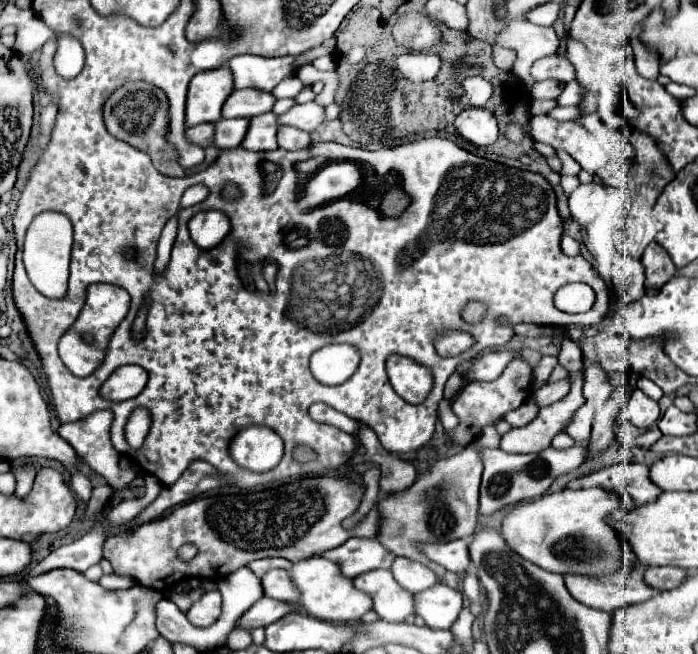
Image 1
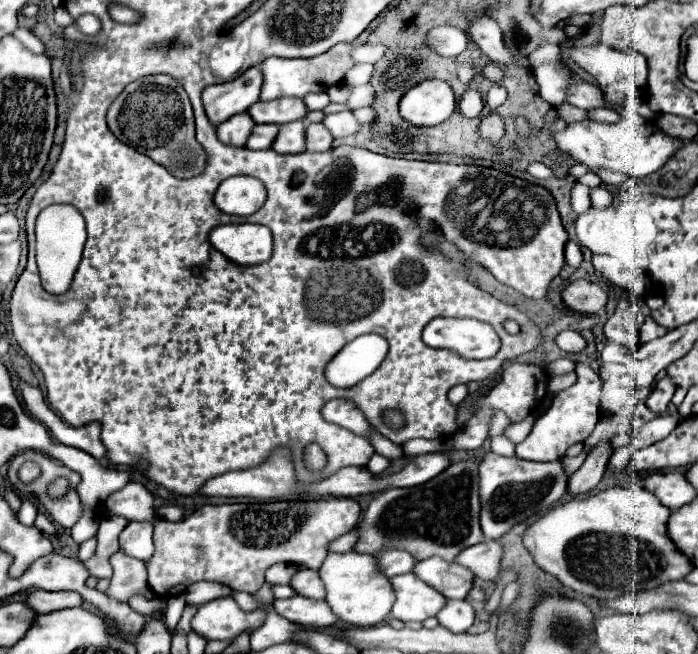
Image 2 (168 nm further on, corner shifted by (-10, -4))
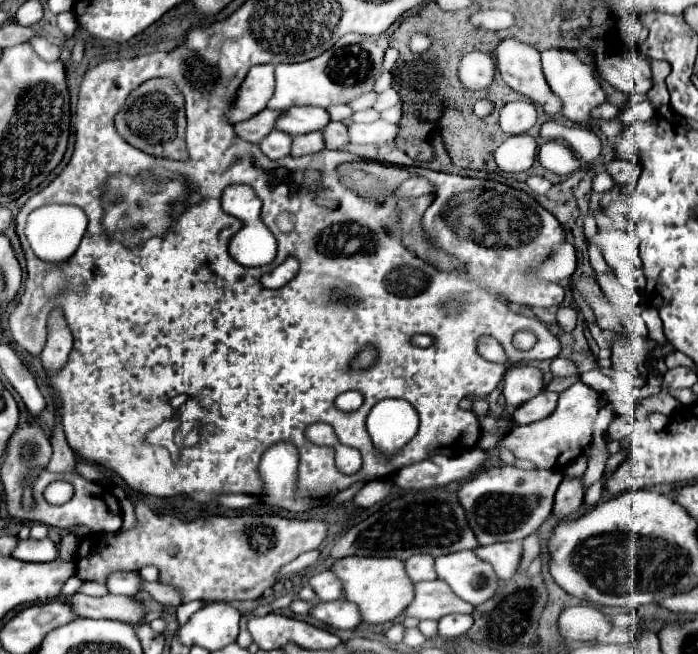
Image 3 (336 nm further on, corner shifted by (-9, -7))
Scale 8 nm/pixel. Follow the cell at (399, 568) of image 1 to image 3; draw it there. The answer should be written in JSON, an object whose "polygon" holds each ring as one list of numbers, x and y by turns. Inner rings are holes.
{"polygon":[[459,551,435,559,435,573,437,579,443,579,457,597,471,605,489,601,499,583,491,565,477,559,473,551]]}

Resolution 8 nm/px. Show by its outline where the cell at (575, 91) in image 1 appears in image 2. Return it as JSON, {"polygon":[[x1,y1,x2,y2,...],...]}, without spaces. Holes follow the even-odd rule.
{"polygon":[[564,46,562,48,562,58,564,60,574,60,576,64,580,64,586,72,590,72,596,80,600,90,604,92,606,100,610,104,620,104,624,100,624,92,628,88,642,88,646,86,646,78,648,78,648,62,646,56,640,54,638,50,630,50,630,52,622,52,622,50,614,50,610,46,588,46,588,48,576,48,576,46]]}

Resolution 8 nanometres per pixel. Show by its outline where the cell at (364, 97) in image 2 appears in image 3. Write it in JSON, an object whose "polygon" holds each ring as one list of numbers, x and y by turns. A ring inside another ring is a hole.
{"polygon":[[390,88,387,89,387,91,383,91,383,93,379,93,373,109,383,111,383,109,389,109,389,107,393,107,393,105,397,105,397,103,399,103,399,95,397,95,395,89]]}

